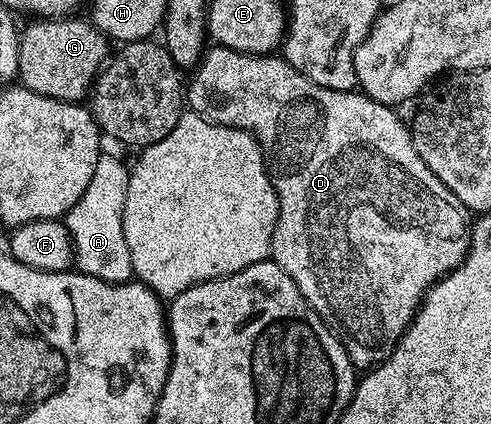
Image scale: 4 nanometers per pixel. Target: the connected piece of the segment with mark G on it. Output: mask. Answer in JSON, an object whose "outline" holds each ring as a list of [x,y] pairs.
{"outline":[[[37,19],[23,27],[17,40],[20,86],[64,103],[81,103],[90,94],[97,72],[110,58],[111,43],[92,22],[82,19]]]}

